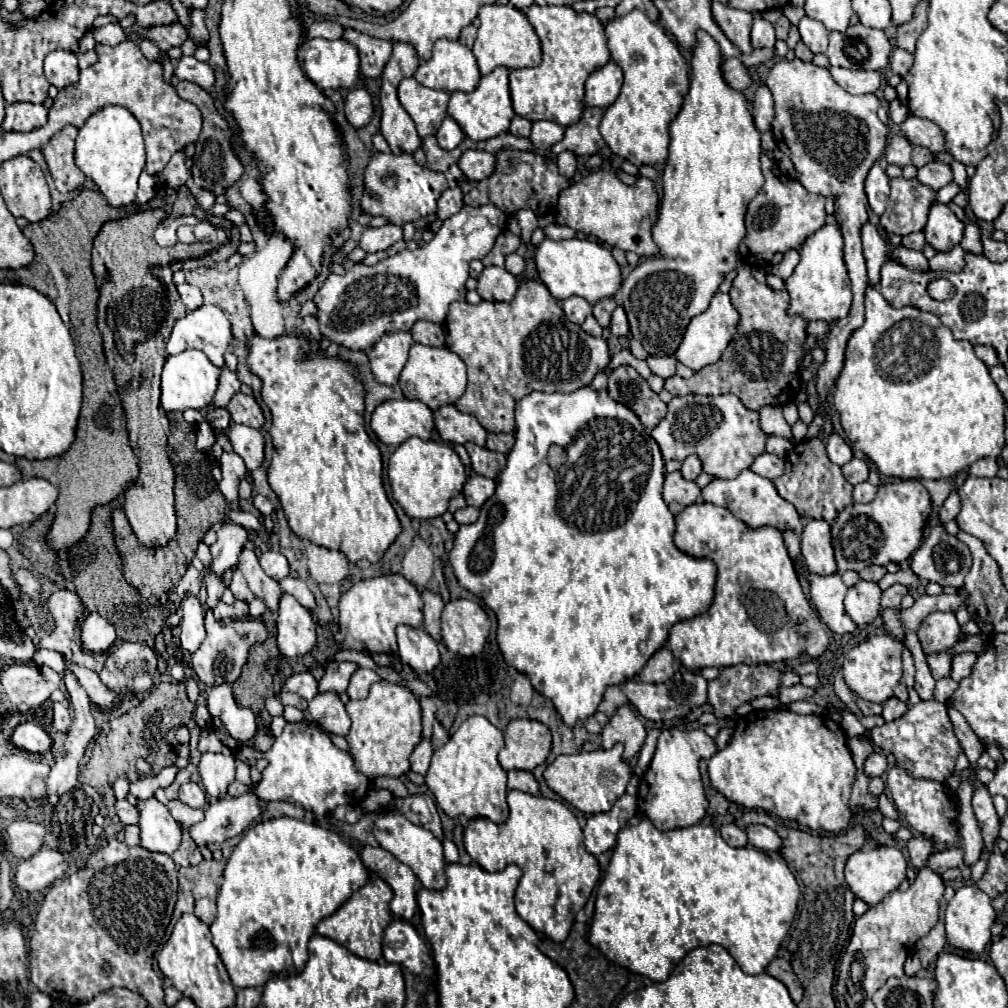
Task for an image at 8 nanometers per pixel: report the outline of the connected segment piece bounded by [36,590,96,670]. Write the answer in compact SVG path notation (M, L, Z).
M58 590L46 600L47 613L52 615L52 631L40 639L37 649L47 648L59 651L78 666L88 670L96 668L92 654L84 652L80 646L79 622L83 619L84 606L80 598L70 590Z

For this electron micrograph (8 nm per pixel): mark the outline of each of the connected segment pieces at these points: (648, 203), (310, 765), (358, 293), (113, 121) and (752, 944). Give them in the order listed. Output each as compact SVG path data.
M598 170L586 176L582 182L570 184L560 192L556 206L556 222L560 226L570 226L576 232L584 232L604 240L612 248L624 252L636 252L642 258L658 258L658 246L652 238L652 226L658 220L658 194L654 182L648 178L638 178L634 186L620 182L614 170Z
M308 718L286 724L284 732L274 740L268 752L259 752L253 746L243 745L236 758L242 761L265 758L270 762L262 772L262 780L254 786L254 792L264 802L286 800L320 816L330 814L340 804L360 804L370 788L368 776L356 768L352 756L336 748L330 736Z
M486 204L480 208L464 206L456 216L448 218L442 224L442 228L434 234L434 238L430 242L424 242L416 250L396 252L394 256L388 256L374 266L366 266L362 262L358 262L352 268L348 268L348 272L344 276L330 274L328 280L324 282L324 286L314 296L314 302L318 306L316 316L320 322L322 336L330 338L332 342L340 342L346 348L368 350L372 344L376 344L376 340L380 340L380 336L384 332L410 330L414 326L414 322L418 322L418 320L442 324L448 314L450 302L466 300L468 264L472 260L484 258L492 250L498 234L504 228L506 228L506 214L500 208L496 208L494 204Z
M106 106L90 116L76 138L76 166L96 182L110 206L132 204L136 200L138 176L146 166L144 138L134 114L124 106Z
M642 818L636 826L626 826L620 830L616 846L612 850L612 858L610 864L606 868L606 876L598 886L596 892L595 911L592 917L592 923L589 932L589 941L592 946L600 950L608 960L616 962L622 968L628 968L632 972L638 974L646 974L650 976L654 982L664 982L672 968L692 950L698 946L710 946L710 944L720 944L724 946L732 958L738 962L738 966L746 972L746 974L760 974L766 970L766 966L774 960L780 942L786 938L790 924L794 920L796 914L796 906L798 906L798 898L800 898L800 886L794 878L794 874L790 872L790 868L786 866L786 862L780 856L770 856L768 852L756 850L752 846L744 846L744 848L732 848L728 846L720 832L714 826L704 826L704 824L696 824L696 826L688 826L688 828L676 828L676 830L668 830L662 832L658 830L648 818Z

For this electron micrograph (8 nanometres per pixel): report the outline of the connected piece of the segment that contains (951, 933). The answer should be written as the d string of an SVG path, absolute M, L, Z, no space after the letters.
M960 886L946 908L948 944L962 952L980 954L986 948L986 944L990 942L990 928L992 928L994 920L996 920L996 912L990 906L990 898L984 896L984 892L980 892L980 888L976 888L976 886Z

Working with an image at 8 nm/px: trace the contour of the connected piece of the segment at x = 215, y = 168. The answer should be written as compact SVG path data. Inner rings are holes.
M178 82L176 86L178 90L178 96L196 104L200 110L202 110L202 116L204 116L204 128L196 140L196 154L194 154L194 166L192 166L192 178L194 182L200 186L200 188L206 188L214 194L222 194L228 186L232 186L244 172L242 164L238 162L238 158L232 154L232 148L230 148L230 140L228 140L228 124L226 120L216 112L216 106L214 106L214 100L210 98L210 94L200 88L198 84L192 84L192 82Z

